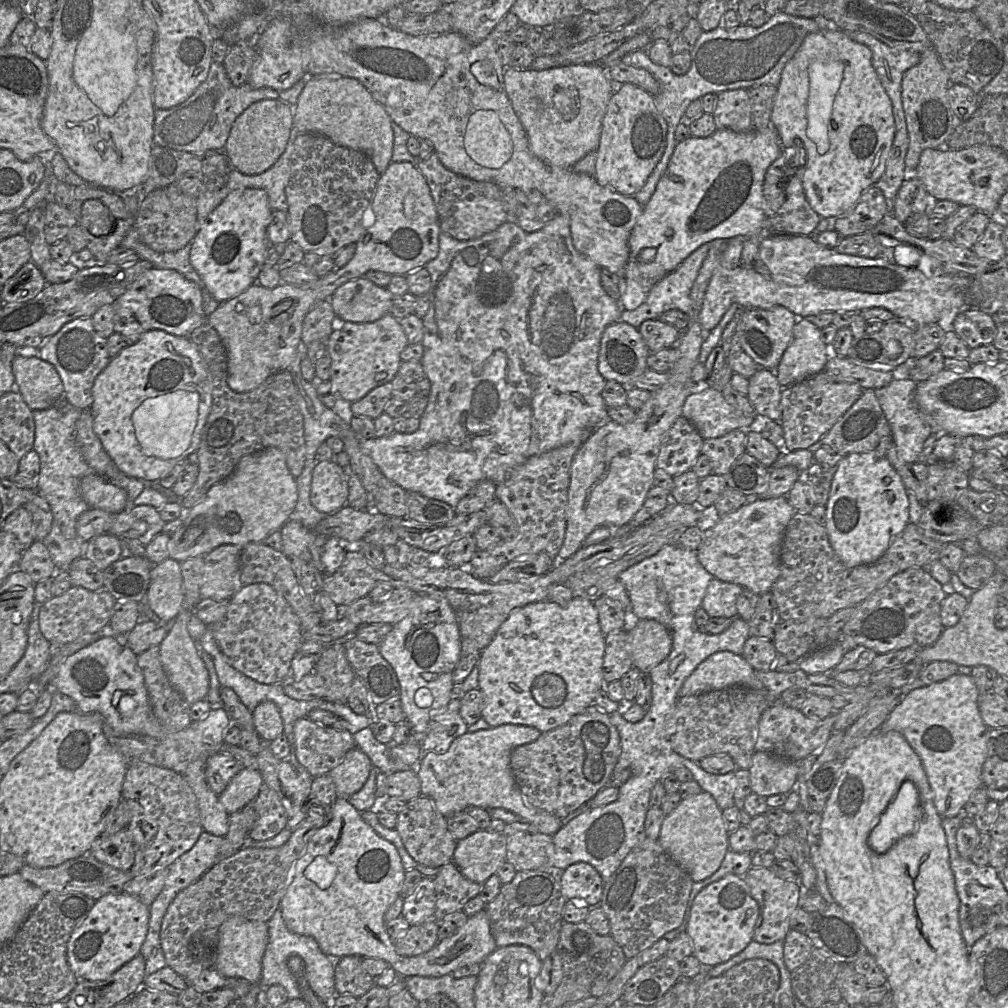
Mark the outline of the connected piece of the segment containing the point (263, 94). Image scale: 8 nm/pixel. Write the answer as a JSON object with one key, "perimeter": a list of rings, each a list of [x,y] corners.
{"perimeter":[[[212,62],[207,78],[183,103],[169,109],[155,109],[153,144],[176,151],[203,154],[208,150],[224,151],[230,131],[236,119],[252,104],[263,100],[278,99],[280,92],[272,88],[255,89],[248,83],[239,87],[230,81],[223,63]]]}

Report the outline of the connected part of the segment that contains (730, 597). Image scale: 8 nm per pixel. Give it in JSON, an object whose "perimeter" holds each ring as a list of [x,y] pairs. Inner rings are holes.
{"perimeter":[[[712,578],[707,586],[702,600],[703,608],[709,617],[728,617],[734,619],[737,616],[736,600],[743,587]]]}

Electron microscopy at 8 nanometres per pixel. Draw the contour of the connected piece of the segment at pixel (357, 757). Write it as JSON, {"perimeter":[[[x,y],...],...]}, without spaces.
{"perimeter":[[[360,748],[348,751],[343,761],[329,772],[337,796],[349,798],[358,792],[366,783],[372,767],[370,758]]]}

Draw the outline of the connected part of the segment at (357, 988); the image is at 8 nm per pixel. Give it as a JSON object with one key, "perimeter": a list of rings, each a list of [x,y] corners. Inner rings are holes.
{"perimeter":[[[345,956],[335,962],[335,989],[338,995],[359,998],[375,985],[375,979],[363,969],[361,959]]]}

